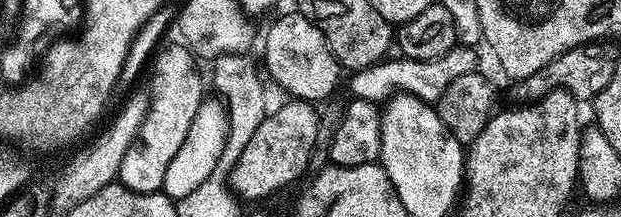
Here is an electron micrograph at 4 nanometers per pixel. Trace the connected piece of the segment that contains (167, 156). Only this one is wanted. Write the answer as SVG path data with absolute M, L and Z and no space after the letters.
M183 44L166 46L158 51L154 59L155 90L150 93L151 104L139 129L137 144L131 146L129 152L125 152L125 160L121 160L117 179L118 185L142 194L158 194L162 191L165 171L173 156L177 156L177 148L181 148L181 143L185 141L189 124L193 124L193 116L197 116L197 108L201 108L205 101L203 78L195 63L196 55Z

